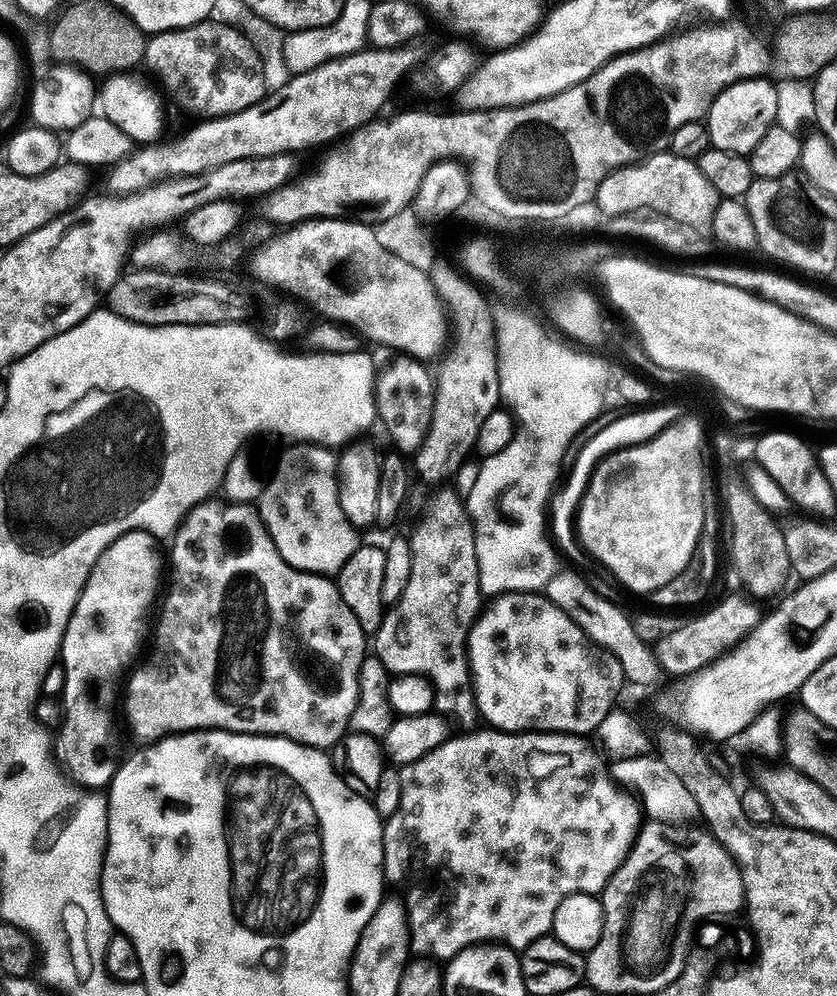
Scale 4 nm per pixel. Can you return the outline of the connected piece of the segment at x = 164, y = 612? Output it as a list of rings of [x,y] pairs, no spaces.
[[[203,502],[191,508],[180,521],[180,527],[170,537],[172,577],[169,580],[167,577],[166,591],[163,593],[164,605],[161,606],[160,617],[156,620],[156,633],[153,636],[151,633],[150,636],[152,649],[149,650],[148,657],[144,661],[141,659],[127,673],[128,685],[125,688],[123,685],[122,688],[124,720],[128,723],[133,738],[141,740],[141,745],[147,746],[163,740],[166,736],[175,736],[181,732],[220,728],[224,732],[249,732],[251,736],[284,736],[288,740],[321,750],[339,745],[352,722],[354,706],[359,696],[360,667],[366,655],[364,649],[366,634],[362,626],[358,626],[358,618],[354,618],[354,610],[350,610],[350,606],[346,606],[346,602],[342,600],[335,579],[320,576],[317,572],[298,570],[290,566],[290,562],[282,558],[282,554],[278,554],[278,546],[274,546],[274,538],[268,533],[268,527],[264,524],[259,507],[248,502],[210,503],[212,502]]]

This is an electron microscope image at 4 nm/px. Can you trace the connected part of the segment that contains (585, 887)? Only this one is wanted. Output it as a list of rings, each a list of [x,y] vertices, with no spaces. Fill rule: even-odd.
[[[491,726],[481,729],[481,732],[468,732],[465,736],[453,735],[442,746],[430,750],[430,754],[403,765],[399,769],[402,790],[400,805],[392,816],[383,821],[385,877],[392,881],[408,876],[412,883],[409,897],[407,896],[410,901],[411,951],[429,954],[434,958],[441,956],[441,961],[444,962],[451,960],[471,944],[499,942],[522,950],[530,942],[549,935],[558,902],[570,894],[585,892],[594,896],[603,892],[618,866],[622,866],[622,862],[628,857],[628,851],[642,829],[641,801],[615,784],[617,781],[610,771],[610,764],[604,761],[605,753],[600,753],[588,736],[571,736],[569,732],[502,732]]]

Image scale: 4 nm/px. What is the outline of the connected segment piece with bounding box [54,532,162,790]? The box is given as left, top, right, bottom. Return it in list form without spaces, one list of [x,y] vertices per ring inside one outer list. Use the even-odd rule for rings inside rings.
[[[127,532],[114,542],[110,542],[110,546],[106,546],[106,550],[102,550],[98,560],[94,562],[90,578],[86,578],[86,586],[66,626],[66,634],[58,657],[59,663],[64,665],[63,716],[59,725],[60,736],[58,732],[54,746],[68,774],[89,790],[100,790],[111,784],[112,775],[118,767],[117,761],[114,762],[110,757],[104,756],[108,752],[107,744],[112,740],[112,716],[108,711],[111,710],[112,703],[115,700],[117,703],[118,700],[116,679],[120,675],[120,679],[125,675],[126,669],[137,659],[136,651],[139,650],[140,643],[143,640],[145,643],[146,640],[144,619],[148,616],[148,607],[151,606],[156,591],[158,596],[162,588],[160,544],[161,541],[148,532]]]

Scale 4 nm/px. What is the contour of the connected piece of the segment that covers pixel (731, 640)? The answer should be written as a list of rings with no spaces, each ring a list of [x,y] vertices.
[[[740,596],[726,597],[717,608],[712,608],[709,612],[694,617],[693,620],[685,619],[678,626],[678,630],[657,640],[654,644],[654,655],[661,669],[667,675],[669,672],[672,676],[685,677],[687,674],[697,672],[699,668],[704,668],[741,640],[759,622],[762,612],[750,604],[752,602],[749,599]]]

